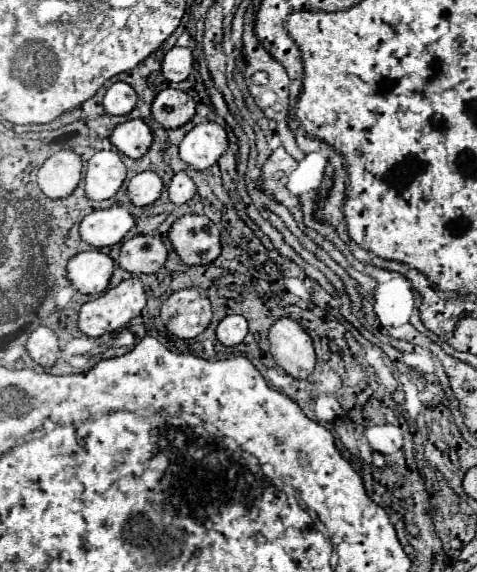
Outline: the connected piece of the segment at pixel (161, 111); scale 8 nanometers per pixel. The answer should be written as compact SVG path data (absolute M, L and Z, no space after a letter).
M164 89L156 95L152 103L152 115L156 123L164 129L176 129L186 125L196 113L196 101L178 89Z

